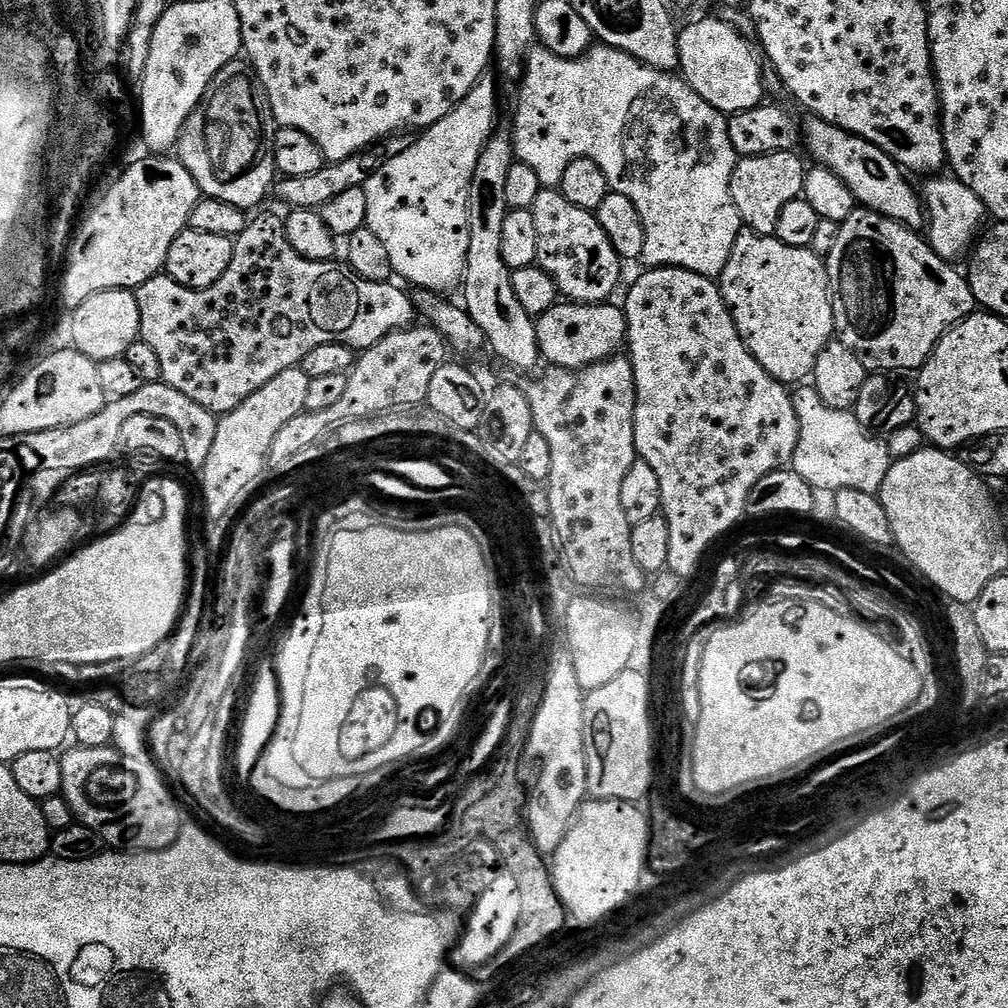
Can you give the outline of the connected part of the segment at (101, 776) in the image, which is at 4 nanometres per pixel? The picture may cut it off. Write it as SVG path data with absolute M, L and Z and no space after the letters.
M114 746L107 748L81 748L73 747L73 752L65 751L63 753L60 765L62 766L62 786L60 787L64 800L70 806L75 823L83 828L89 828L96 835L97 841L101 845L118 852L160 852L164 848L169 848L173 842L180 837L182 823L180 824L180 808L176 805L176 800L172 797L172 792L167 788L165 777L161 769L148 756L127 756L119 752Z

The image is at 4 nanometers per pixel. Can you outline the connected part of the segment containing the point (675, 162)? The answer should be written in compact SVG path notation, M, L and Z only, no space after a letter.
M542 46L533 47L526 61L524 75L519 81L520 105L516 108L516 116L520 120L557 120L560 124L568 124L560 132L560 149L552 160L553 173L559 174L570 166L570 162L578 156L585 156L598 166L602 166L602 174L606 174L606 182L611 191L618 194L626 194L630 202L634 202L634 210L642 218L642 226L646 230L646 246L642 257L643 263L648 268L685 268L691 272L697 272L703 276L719 278L724 272L726 262L734 250L734 242L741 234L742 221L738 214L738 206L734 206L734 198L730 198L730 178L734 174L734 166L737 162L736 151L730 142L730 130L728 129L728 116L723 112L714 110L710 102L706 102L698 96L693 88L679 75L664 72L660 68L651 68L643 64L638 58L626 54L617 48L607 46L593 46L583 56L575 60L567 60Z

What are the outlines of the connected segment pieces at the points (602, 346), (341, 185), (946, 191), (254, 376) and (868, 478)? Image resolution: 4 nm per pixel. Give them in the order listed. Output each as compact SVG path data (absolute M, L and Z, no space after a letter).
M557 302L553 308L535 317L536 337L541 357L558 368L585 368L608 359L625 347L628 320L623 307L615 303L578 304Z
M397 134L387 136L383 142L373 144L370 148L363 148L358 154L346 158L337 164L325 163L322 170L317 170L315 174L306 174L303 178L285 176L277 179L274 185L274 196L277 196L284 204L289 204L289 209L307 208L309 210L321 210L331 199L345 193L346 190L363 188L364 183L372 177L373 172L377 172L390 156L402 154L412 145L413 137L408 134Z
M940 174L929 180L932 181L922 188L922 203L926 209L926 239L943 260L963 261L981 231L980 223L986 220L984 203L978 198L978 194L974 194L974 190L970 190L970 186L951 175Z
M272 212L266 213L265 216L255 216L253 215L249 219L248 224L242 230L242 234L235 237L230 266L226 266L226 274L222 274L222 278L218 278L218 282L214 282L214 286L184 288L178 282L170 279L167 274L161 274L135 289L138 314L140 315L138 339L146 342L146 346L150 346L150 350L154 350L154 358L158 358L158 366L160 367L160 380L174 386L174 390L182 390L182 394L186 394L186 398L191 398L193 402L198 402L198 406L206 406L206 410L217 414L234 410L246 398L250 398L250 394L262 390L262 386L266 386L266 382L270 382L270 378L278 378L278 374L282 374L282 370L301 367L306 354L310 354L310 350L314 350L314 346L326 346L326 342L338 342L353 350L363 350L382 342L382 338L386 338L386 334L409 327L413 323L412 297L407 291L404 293L402 289L395 288L395 283L392 282L387 284L370 282L343 263L340 265L336 264L337 262L304 260L296 253L294 246L290 246L290 242L286 238L284 220L281 217L276 217Z
M797 387L792 392L792 401L800 429L798 446L792 455L791 471L797 472L820 494L862 490L862 494L877 495L893 463L887 443L864 428L862 422L858 422L855 411L834 410L826 406L826 402L818 398L816 388Z

